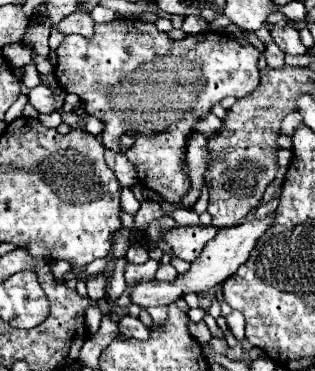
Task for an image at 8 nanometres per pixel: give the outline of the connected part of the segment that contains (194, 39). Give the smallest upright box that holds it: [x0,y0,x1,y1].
[54,18,260,204]

